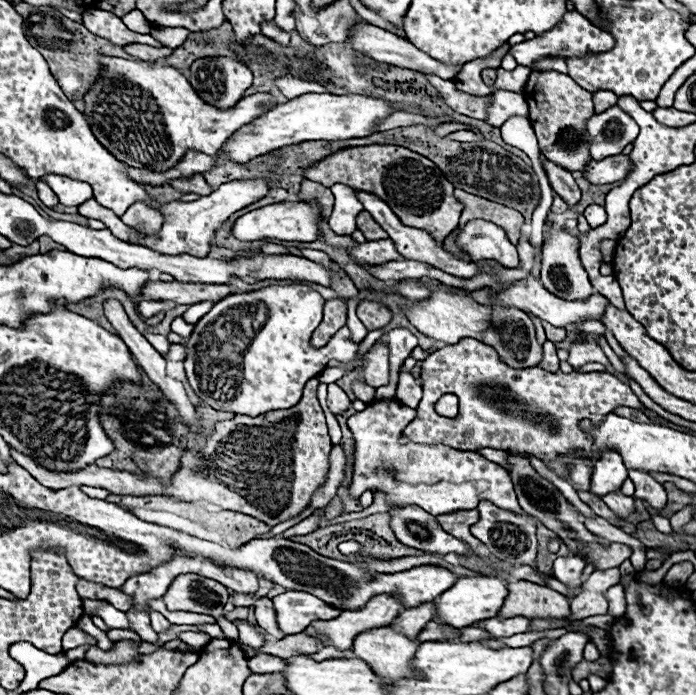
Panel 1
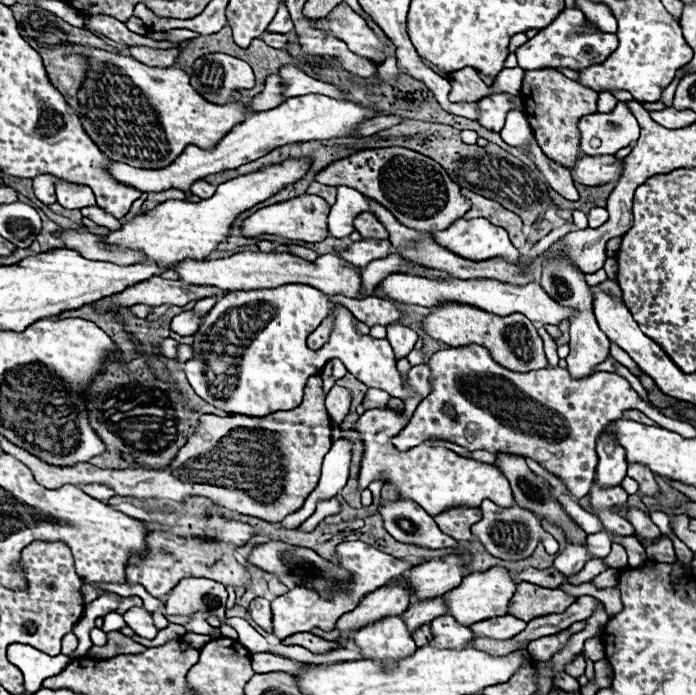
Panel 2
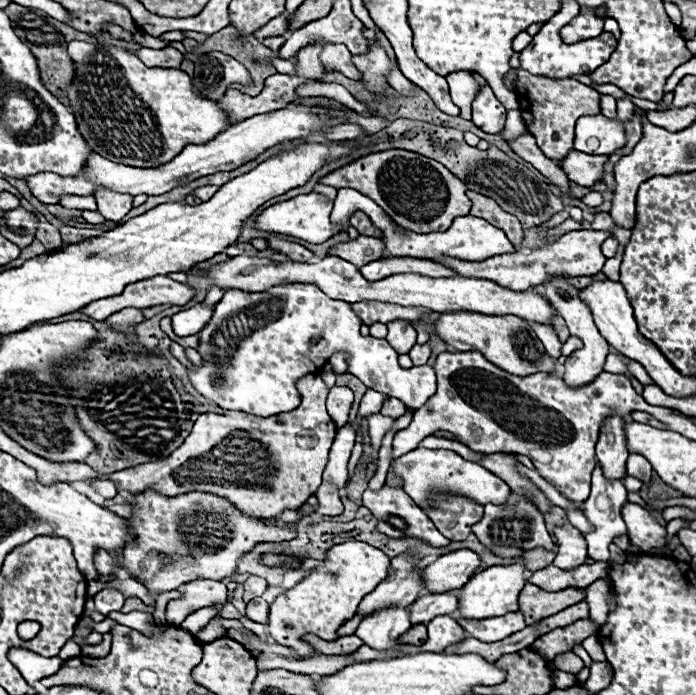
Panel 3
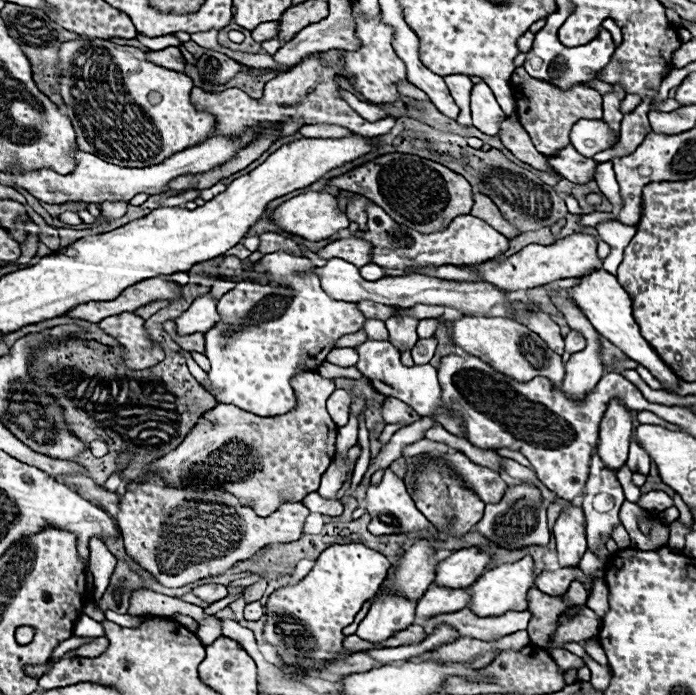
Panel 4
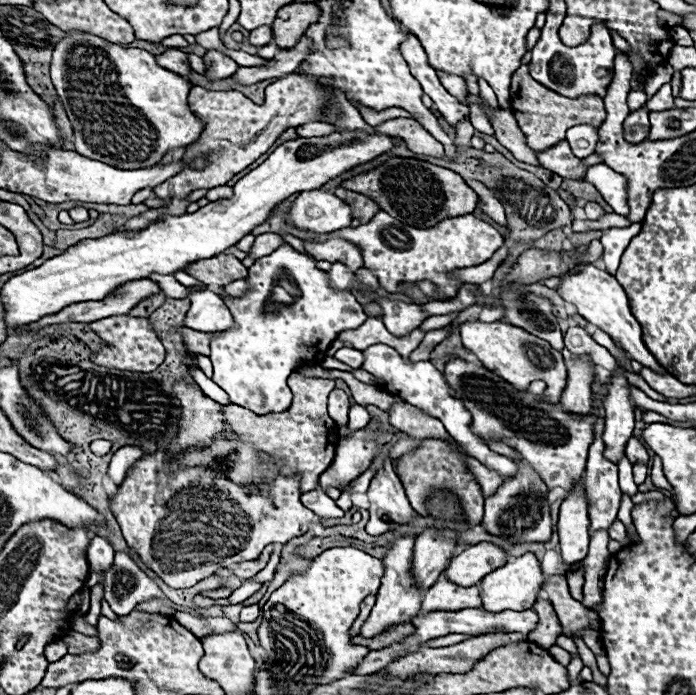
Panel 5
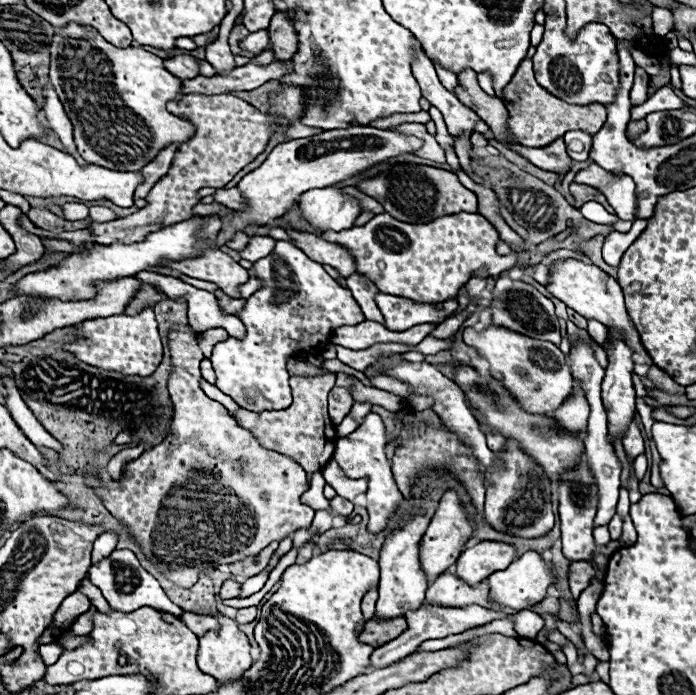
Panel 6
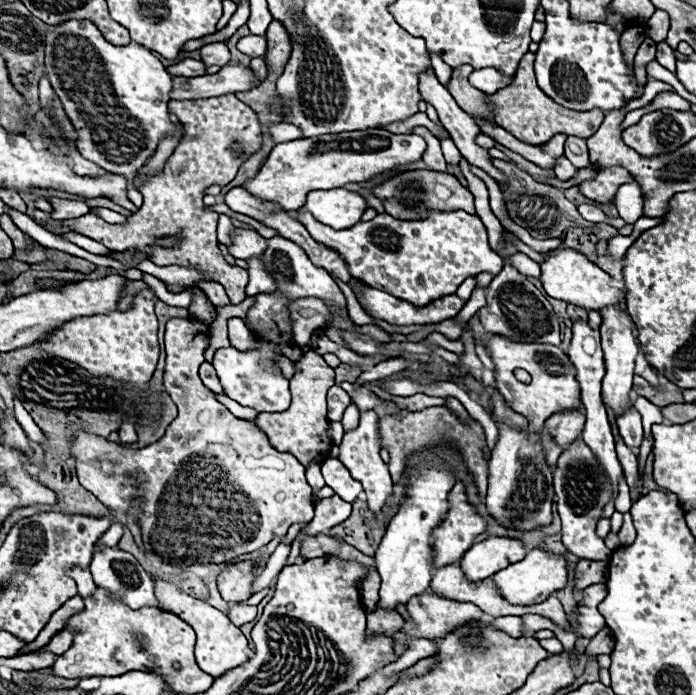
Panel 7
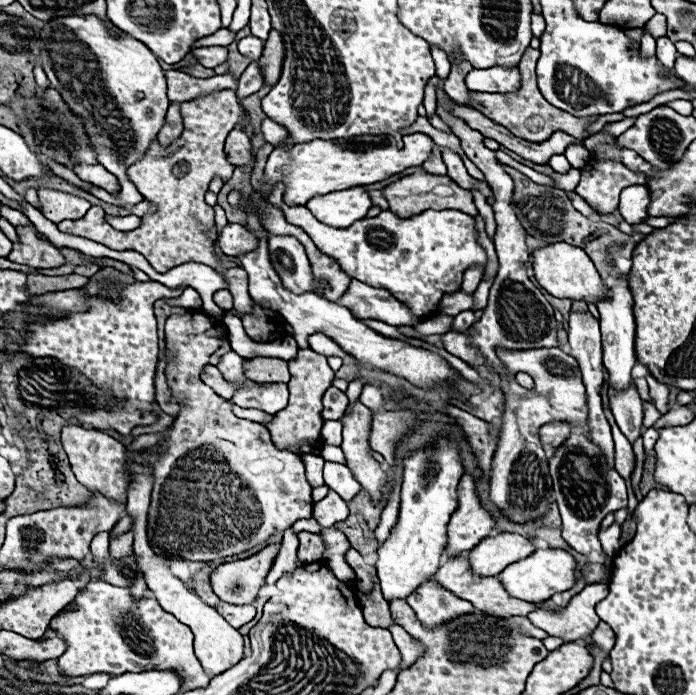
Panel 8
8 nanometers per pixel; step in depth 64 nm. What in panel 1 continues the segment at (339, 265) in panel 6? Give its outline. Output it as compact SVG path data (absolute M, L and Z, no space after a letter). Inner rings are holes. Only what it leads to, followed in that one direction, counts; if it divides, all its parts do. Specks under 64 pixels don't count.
M390 238L358 244L358 250L350 252L350 254L356 262L366 262L366 264L384 264L384 262L392 262L392 260L404 260L404 256L396 250L396 246Z

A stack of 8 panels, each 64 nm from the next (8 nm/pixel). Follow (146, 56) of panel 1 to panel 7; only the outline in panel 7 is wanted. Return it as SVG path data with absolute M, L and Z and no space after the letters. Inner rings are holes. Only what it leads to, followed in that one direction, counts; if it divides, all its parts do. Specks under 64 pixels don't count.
M186 58L186 60L180 60L180 62L174 62L168 66L168 72L172 76L202 76L206 74L206 68L200 60L192 60L192 58Z

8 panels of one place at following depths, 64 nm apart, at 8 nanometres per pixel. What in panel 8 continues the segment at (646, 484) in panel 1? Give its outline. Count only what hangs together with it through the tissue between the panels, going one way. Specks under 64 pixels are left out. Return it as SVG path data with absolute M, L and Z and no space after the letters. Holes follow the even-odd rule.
M632 384L632 388L626 388L626 392L608 392L612 414L616 418L616 424L620 426L622 434L628 438L630 444L634 444L642 436L642 400Z

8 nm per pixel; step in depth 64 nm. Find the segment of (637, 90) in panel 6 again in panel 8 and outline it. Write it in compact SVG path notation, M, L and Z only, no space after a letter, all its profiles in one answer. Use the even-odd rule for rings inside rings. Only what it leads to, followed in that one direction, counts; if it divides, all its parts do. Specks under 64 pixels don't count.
M644 30L641 38L640 50L642 57L652 57L656 54L656 40L653 36Z

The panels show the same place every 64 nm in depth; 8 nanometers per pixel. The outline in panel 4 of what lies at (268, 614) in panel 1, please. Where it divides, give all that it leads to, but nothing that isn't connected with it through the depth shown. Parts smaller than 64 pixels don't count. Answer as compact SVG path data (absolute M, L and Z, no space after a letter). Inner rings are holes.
M256 600L252 604L246 604L246 608L244 608L244 618L246 620L260 620L262 616L264 616L264 606L262 606L260 600Z

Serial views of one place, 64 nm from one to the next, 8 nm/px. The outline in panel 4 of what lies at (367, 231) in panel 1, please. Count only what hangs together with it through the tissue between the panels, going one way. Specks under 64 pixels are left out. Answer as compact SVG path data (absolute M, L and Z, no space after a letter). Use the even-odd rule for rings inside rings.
M360 196L360 198L354 198L352 202L350 202L350 206L348 206L348 210L346 210L346 216L350 218L350 222L356 222L358 226L360 226L360 230L366 230L368 226L366 226L366 220L368 220L368 216L366 216L366 198L364 196Z

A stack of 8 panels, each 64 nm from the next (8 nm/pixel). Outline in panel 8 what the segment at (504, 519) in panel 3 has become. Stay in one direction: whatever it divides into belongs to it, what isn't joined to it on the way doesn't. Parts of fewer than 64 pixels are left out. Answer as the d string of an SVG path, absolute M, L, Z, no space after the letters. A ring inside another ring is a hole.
M496 348L496 356L506 368L506 376L502 378L502 392L506 398L506 408L502 414L500 440L494 452L494 466L490 476L490 504L496 506L502 516L516 524L526 524L542 518L548 512L548 498L552 492L552 478L548 474L548 458L538 456L538 430L554 420L568 420L576 424L584 432L588 432L588 408L584 396L584 384L580 380L580 368L576 368L576 360L564 354L560 348L528 348L528 350L508 350ZM514 372L528 372L534 378L534 388L526 390L514 380Z

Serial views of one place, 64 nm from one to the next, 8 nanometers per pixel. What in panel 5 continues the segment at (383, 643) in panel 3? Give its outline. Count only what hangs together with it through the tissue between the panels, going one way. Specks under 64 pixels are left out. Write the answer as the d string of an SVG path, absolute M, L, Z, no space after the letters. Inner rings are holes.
M412 536L400 538L388 550L388 554L384 556L384 568L386 570L384 570L384 576L382 576L382 586L380 586L380 590L376 594L376 604L374 604L368 620L360 628L360 636L364 636L364 638L380 636L392 626L412 622L412 618L420 612L422 594L420 594L420 588L414 588L412 576L408 576L408 564L410 564L410 558L412 558L412 542L414 542Z

